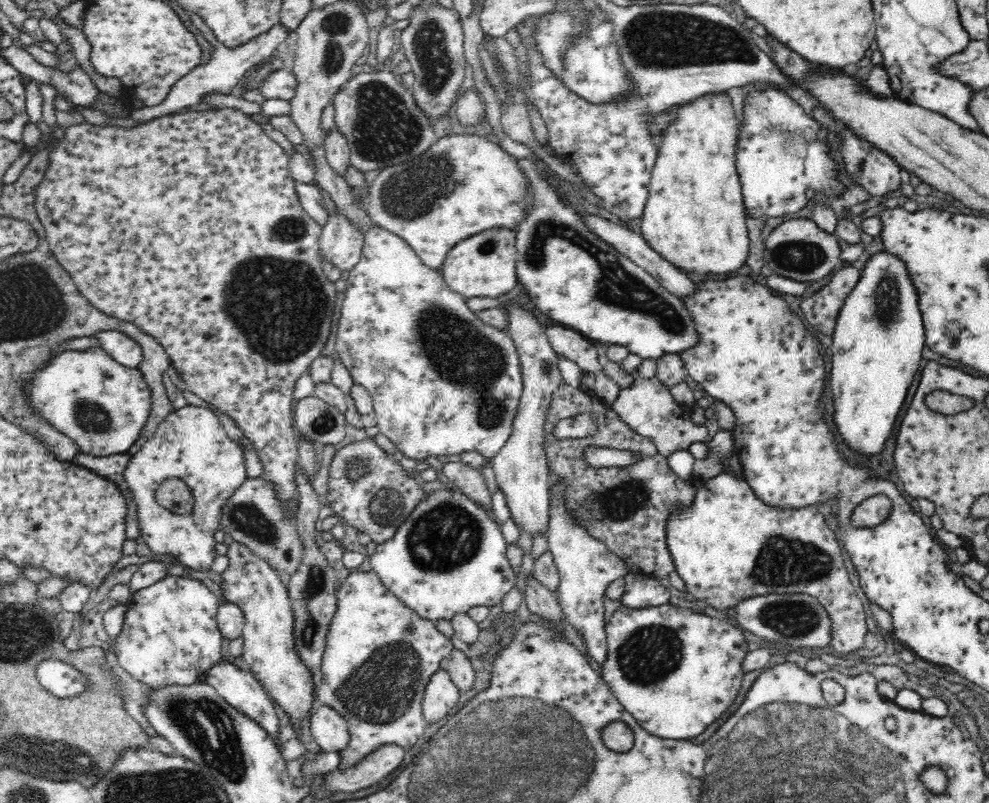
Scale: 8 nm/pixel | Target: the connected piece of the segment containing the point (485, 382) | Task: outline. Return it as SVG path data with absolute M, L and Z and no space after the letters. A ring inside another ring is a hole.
M373 225L365 234L363 253L360 260L349 270L348 280L344 291L342 316L338 320L335 352L342 365L352 375L354 384L364 386L373 400L373 410L377 418L377 427L406 457L421 460L428 457L452 456L478 452L485 458L493 458L504 446L510 432L512 420L518 410L518 400L522 392L522 375L520 374L520 359L514 346L514 341L507 331L494 328L478 319L467 304L467 300L454 292L444 280L441 271L426 266L412 247L385 228Z

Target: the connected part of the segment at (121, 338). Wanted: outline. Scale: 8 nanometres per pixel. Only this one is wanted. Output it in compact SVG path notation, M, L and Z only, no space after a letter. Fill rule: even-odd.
M111 330L95 334L99 346L104 349L114 360L130 368L138 367L143 359L141 344L127 334Z

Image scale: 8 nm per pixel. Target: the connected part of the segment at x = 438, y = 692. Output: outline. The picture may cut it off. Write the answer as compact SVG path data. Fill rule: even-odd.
M438 670L430 678L423 696L424 721L433 724L449 714L458 702L460 689L452 681L448 671Z

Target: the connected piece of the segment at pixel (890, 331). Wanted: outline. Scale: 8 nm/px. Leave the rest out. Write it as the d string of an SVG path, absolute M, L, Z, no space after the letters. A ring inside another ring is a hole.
M876 252L861 270L860 280L842 306L833 332L830 386L833 394L833 422L843 444L858 454L874 458L890 438L908 388L918 372L925 346L925 326L920 311L919 292L913 283L907 264L892 253Z

